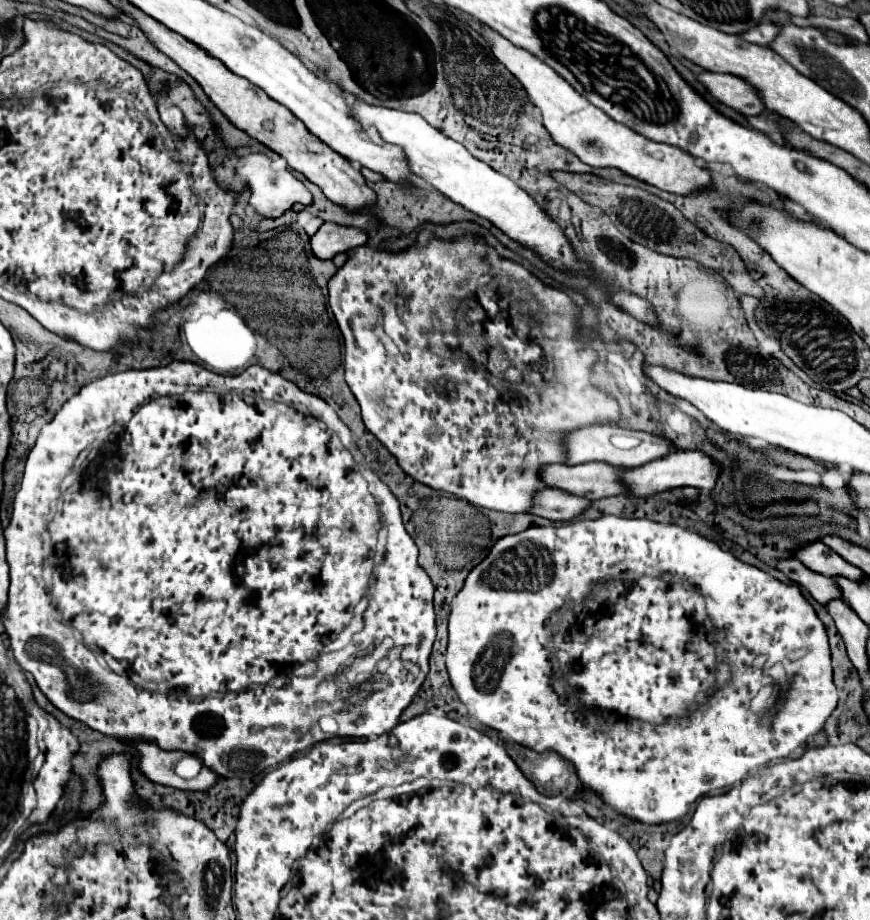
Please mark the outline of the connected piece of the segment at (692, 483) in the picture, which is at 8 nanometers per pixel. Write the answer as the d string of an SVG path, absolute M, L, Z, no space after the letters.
M674 451L670 453L670 457L662 457L660 461L650 461L640 469L626 469L622 479L626 485L630 485L632 493L638 497L658 495L674 487L696 487L702 491L712 491L720 477L720 469L722 469L720 463L710 455L706 455L704 451Z

